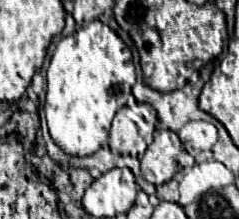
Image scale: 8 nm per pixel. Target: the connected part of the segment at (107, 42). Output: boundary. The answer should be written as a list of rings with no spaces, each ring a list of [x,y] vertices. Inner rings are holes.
[[[91,21],[71,37],[63,37],[47,71],[45,115],[51,139],[67,155],[93,155],[107,141],[111,121],[119,107],[127,105],[133,85],[135,67],[131,51],[107,25]]]

